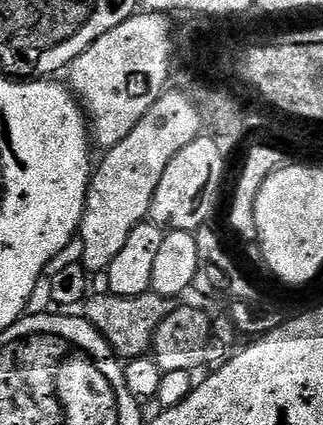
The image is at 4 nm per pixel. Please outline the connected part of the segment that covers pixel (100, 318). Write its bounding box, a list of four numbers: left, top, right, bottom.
[84,292,172,359]

